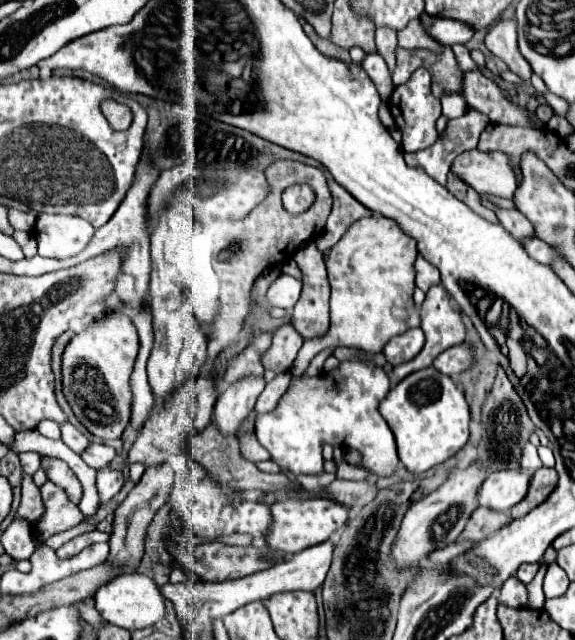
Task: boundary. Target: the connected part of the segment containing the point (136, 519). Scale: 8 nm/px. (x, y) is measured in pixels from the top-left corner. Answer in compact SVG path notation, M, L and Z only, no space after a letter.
M168 463L150 467L144 471L140 483L130 491L130 495L122 501L122 505L114 513L114 523L112 523L112 535L110 535L110 563L140 563L144 555L144 537L146 537L146 527L150 525L152 517L156 511L168 501L170 487L174 485L174 471L170 469Z

